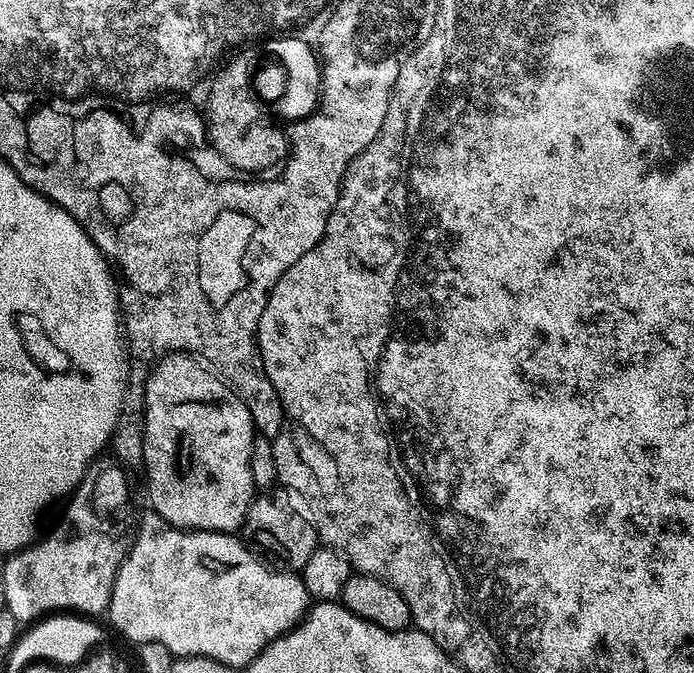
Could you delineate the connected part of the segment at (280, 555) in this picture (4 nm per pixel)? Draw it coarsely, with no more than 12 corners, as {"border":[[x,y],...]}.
{"border":[[293,493],[253,495],[243,539],[284,570],[318,547],[313,517]]}

